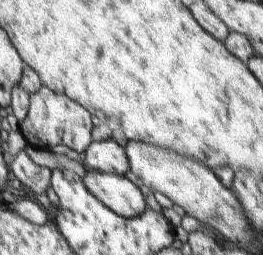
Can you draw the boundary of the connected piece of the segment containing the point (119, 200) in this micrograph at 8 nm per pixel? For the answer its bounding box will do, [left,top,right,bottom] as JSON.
[82,170,148,218]

